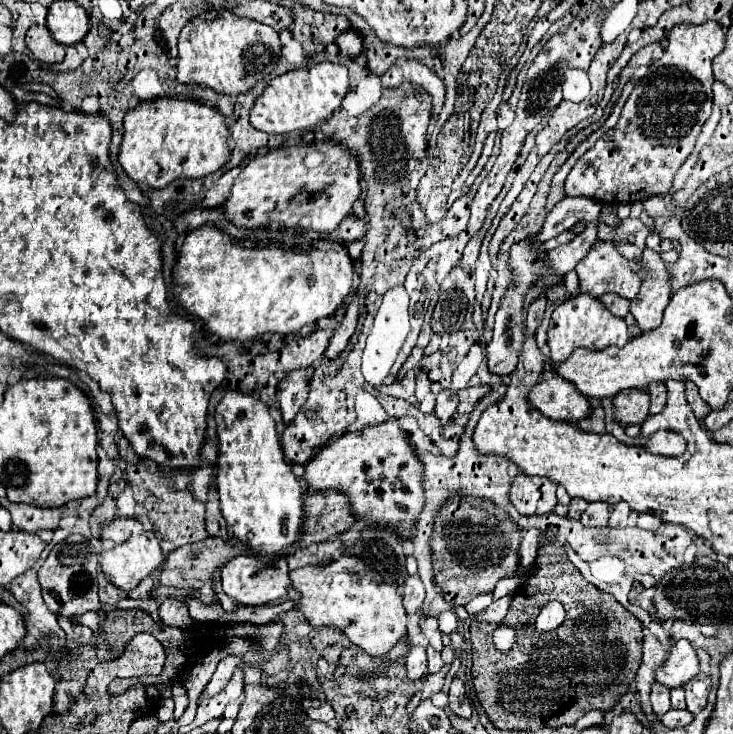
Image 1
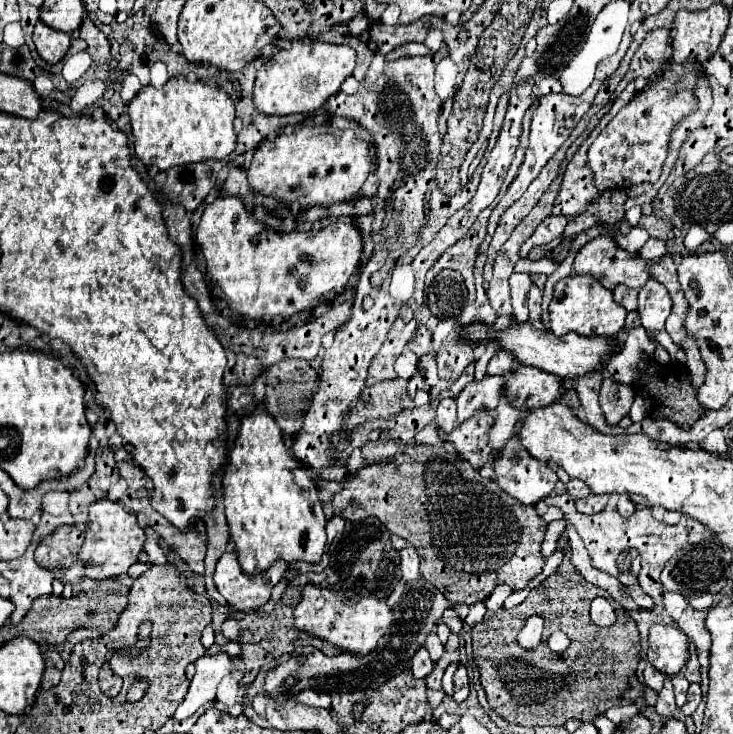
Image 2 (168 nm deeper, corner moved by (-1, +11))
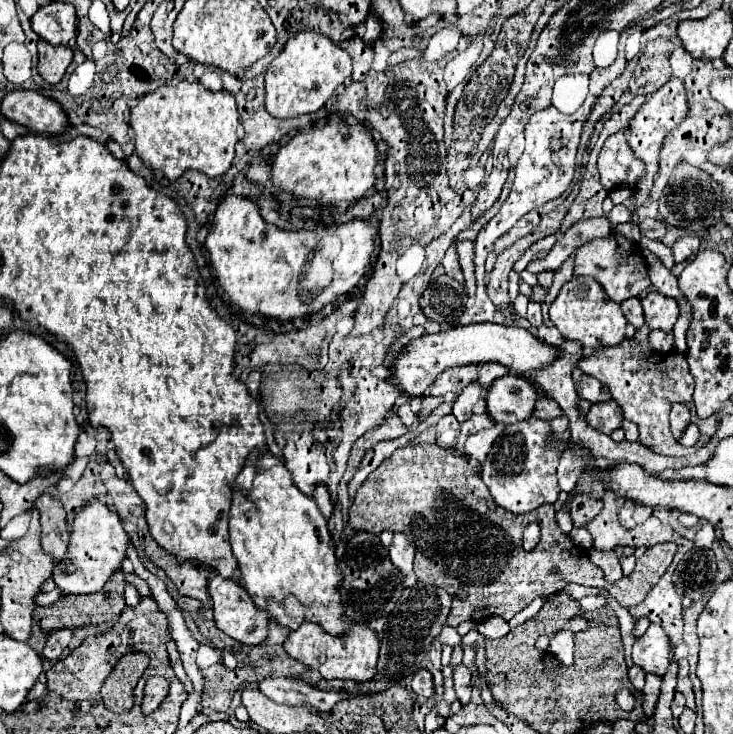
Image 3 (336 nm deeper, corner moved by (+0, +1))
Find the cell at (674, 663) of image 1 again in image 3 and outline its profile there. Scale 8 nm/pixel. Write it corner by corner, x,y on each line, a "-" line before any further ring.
650,624
644,636
640,636
632,648
632,660
644,672
664,676
670,668
670,638
658,626

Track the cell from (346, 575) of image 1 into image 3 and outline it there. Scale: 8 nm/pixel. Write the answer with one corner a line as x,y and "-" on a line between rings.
302,622
300,628
296,628
288,634
284,648
292,658
318,670
322,674
322,678
326,678
326,680
340,678
340,680
364,682
364,680
370,680
376,672
378,642
380,642
378,634
372,628
368,628
366,624
350,624
350,628
344,634
332,636
314,622

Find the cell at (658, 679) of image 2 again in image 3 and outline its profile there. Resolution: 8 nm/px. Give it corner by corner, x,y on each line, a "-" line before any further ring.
632,666
632,668
628,670
628,676
630,676
630,682
634,684
636,690
642,690
642,688
644,688
644,684
646,684
644,676
646,676
646,672
644,672
640,666

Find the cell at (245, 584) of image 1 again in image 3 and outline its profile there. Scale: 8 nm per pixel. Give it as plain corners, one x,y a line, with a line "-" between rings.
220,574
210,578
208,584
208,592
214,604
214,620
216,626
228,634
230,638
242,642
242,644
260,644
266,634
268,634
268,610
262,610
258,606
254,606
254,602
250,602
250,596
246,594
246,590
242,590
242,586
236,580
230,578
222,578

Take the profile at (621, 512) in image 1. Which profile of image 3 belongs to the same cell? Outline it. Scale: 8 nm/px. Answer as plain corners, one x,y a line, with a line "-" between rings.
622,502
620,510
618,510
618,518
620,518
620,524
622,524
624,528
634,528
634,526
636,526
634,508
636,508
634,502

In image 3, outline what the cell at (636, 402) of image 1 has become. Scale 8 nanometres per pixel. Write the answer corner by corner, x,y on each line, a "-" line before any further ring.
608,400
602,404
594,404
590,408
590,412
586,414
586,418
592,428
600,430
602,434
612,434
616,428
622,426
624,414
622,414
622,408
618,406
618,402

